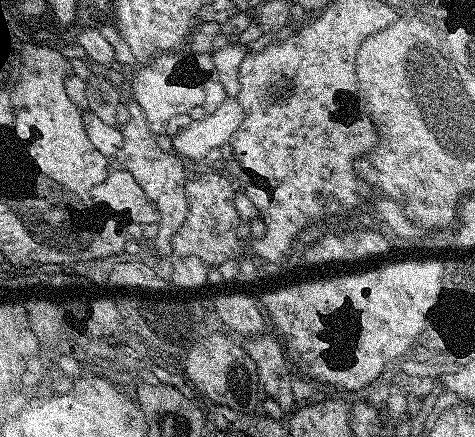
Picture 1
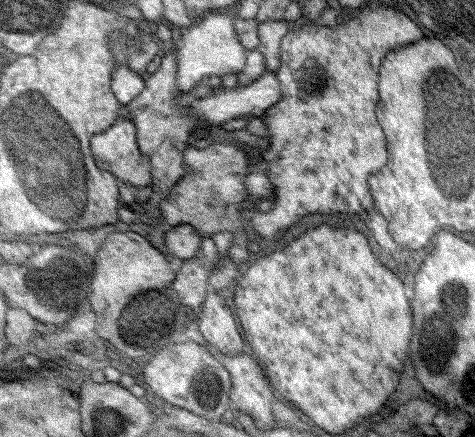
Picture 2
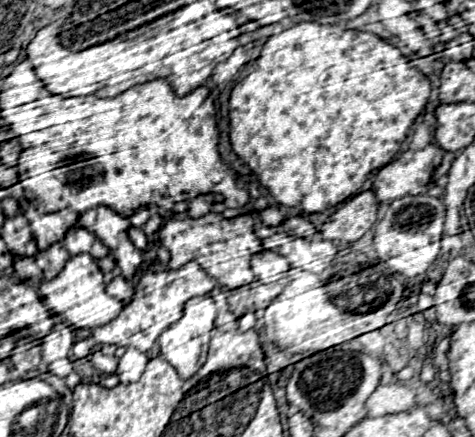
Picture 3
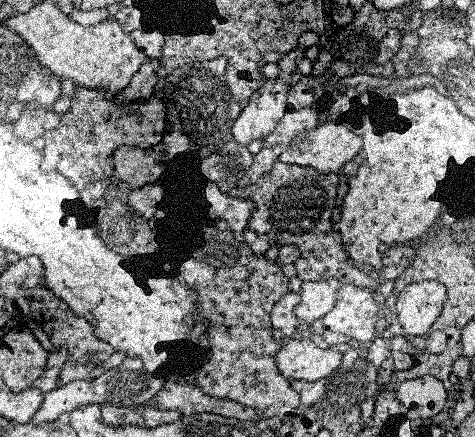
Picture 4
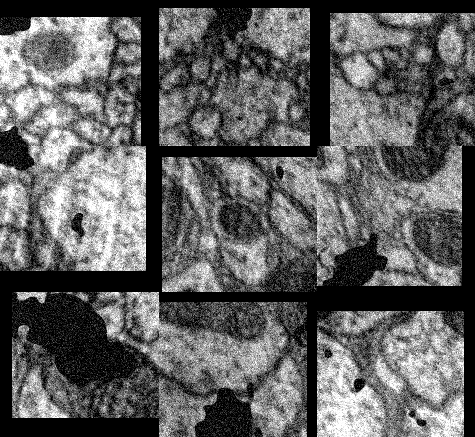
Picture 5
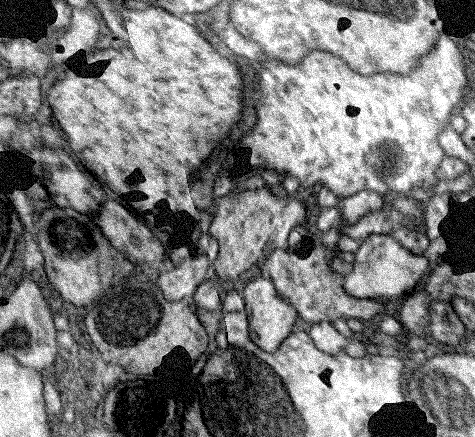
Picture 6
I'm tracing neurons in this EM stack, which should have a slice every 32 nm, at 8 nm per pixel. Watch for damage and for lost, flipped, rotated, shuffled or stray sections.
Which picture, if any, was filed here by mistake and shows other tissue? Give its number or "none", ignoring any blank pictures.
4

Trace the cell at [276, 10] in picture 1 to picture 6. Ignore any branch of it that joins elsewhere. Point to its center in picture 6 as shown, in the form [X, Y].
[449, 168]

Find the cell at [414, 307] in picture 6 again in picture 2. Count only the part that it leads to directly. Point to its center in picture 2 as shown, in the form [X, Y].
[175, 9]

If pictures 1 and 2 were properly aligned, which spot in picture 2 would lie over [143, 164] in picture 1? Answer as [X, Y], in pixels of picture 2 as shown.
[148, 118]

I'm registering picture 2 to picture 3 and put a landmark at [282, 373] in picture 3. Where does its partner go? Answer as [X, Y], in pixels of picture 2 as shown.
[75, 245]

